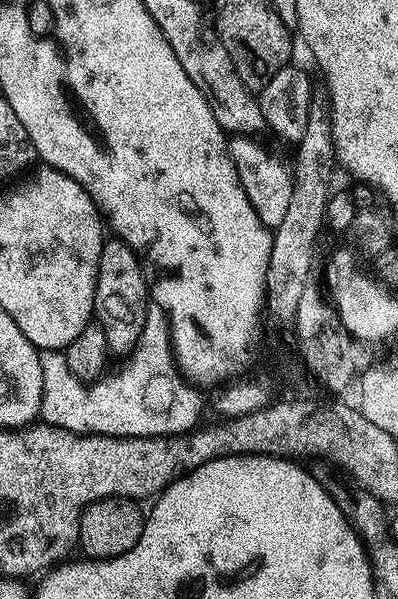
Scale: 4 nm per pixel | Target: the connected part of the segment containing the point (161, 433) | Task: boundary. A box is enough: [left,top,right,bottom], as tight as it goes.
[40,304,202,438]

